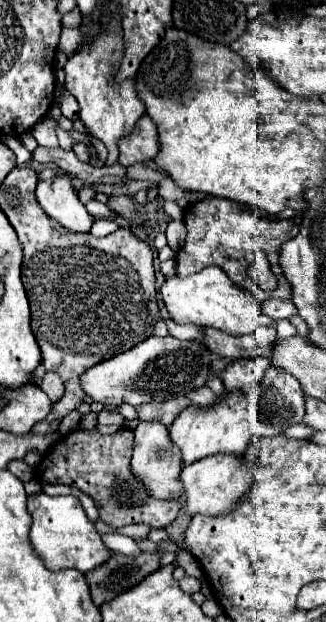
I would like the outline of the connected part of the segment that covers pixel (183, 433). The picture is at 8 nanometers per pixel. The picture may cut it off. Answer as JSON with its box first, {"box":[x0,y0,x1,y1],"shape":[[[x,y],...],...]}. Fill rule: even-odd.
{"box":[169,391,273,465],"shape":[[[239,391],[227,393],[227,397],[223,401],[217,401],[213,407],[207,407],[207,409],[187,407],[181,413],[181,417],[177,417],[173,421],[169,435],[171,435],[171,441],[179,447],[181,461],[185,465],[195,463],[199,459],[205,459],[209,455],[219,455],[219,453],[245,457],[254,435],[273,436],[267,431],[267,427],[257,419],[256,413],[247,411],[247,397]]]}

